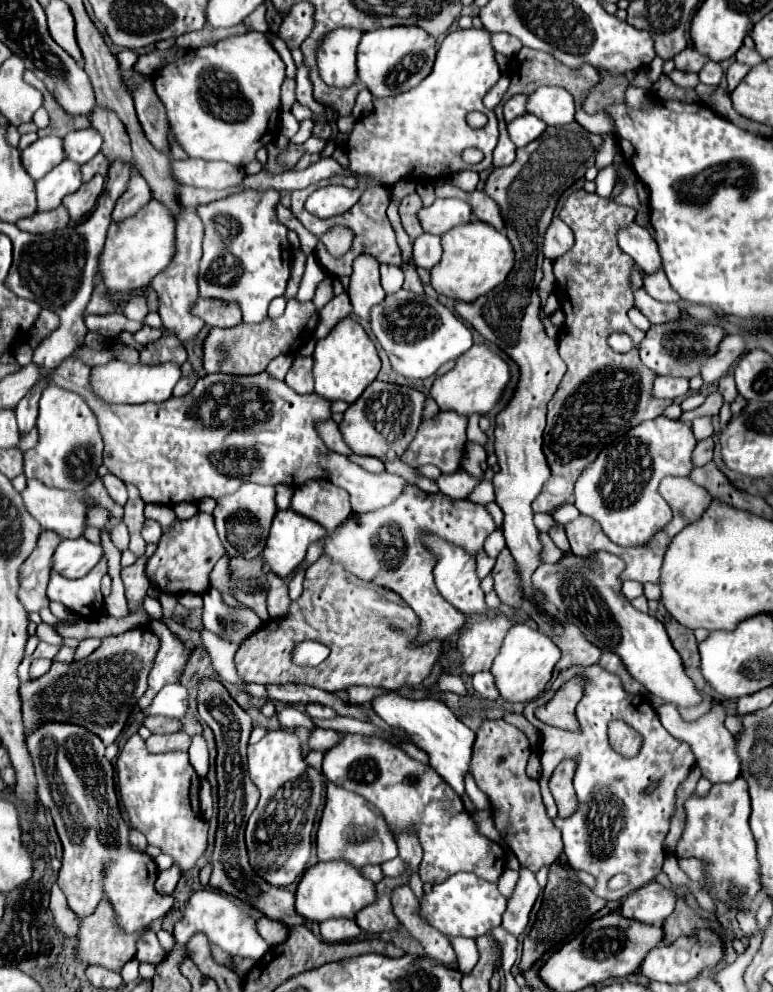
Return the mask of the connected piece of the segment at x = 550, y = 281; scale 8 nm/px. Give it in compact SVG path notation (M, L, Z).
M544 260L544 278L542 278L542 282L540 282L540 290L542 292L546 292L546 294L552 294L554 292L554 288L556 288L556 278L554 278L554 274L552 274L552 260Z

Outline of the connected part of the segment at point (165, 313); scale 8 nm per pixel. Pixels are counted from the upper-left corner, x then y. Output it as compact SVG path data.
M184 208L182 214L176 220L176 256L172 258L172 264L164 268L164 272L156 274L152 278L152 288L156 290L160 298L160 316L164 322L166 330L174 330L180 340L190 340L194 338L200 328L204 328L204 322L196 318L190 308L198 298L198 288L196 288L196 276L200 268L200 256L202 256L202 238L204 238L204 226L202 220L198 218L194 208Z

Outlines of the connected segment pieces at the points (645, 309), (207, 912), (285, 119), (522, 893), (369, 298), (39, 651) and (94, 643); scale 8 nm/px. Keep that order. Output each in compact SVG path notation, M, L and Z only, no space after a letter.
M644 286L634 292L634 298L636 298L636 306L640 308L640 312L642 312L652 324L662 324L662 322L668 322L668 320L676 320L676 318L680 316L680 310L678 310L676 304L664 304L664 302L654 300L654 298L644 290Z
M198 890L192 894L192 898L186 906L186 912L174 924L172 934L178 944L186 944L190 940L190 936L196 932L204 932L210 942L220 946L230 956L244 956L244 958L260 960L268 950L266 940L256 932L256 916L244 914L242 908L232 902L232 898L228 898L220 892L214 892L214 890Z
M290 111L281 112L279 116L280 133L291 139L299 130L299 122Z
M522 868L520 872L520 880L512 892L512 896L508 898L508 908L502 916L502 926L514 934L514 936L520 936L528 924L528 916L530 916L530 910L536 902L540 894L540 886L534 878L534 874L526 868Z
M364 254L354 260L348 296L354 306L354 314L358 314L364 320L370 320L370 308L384 300L376 258Z
M40 642L38 648L36 648L36 652L34 652L32 656L34 656L34 658L50 658L50 660L52 660L58 650L60 650L58 646L50 646L48 642Z
M88 638L88 640L82 640L76 648L76 654L74 654L74 660L80 660L80 658L86 658L88 654L92 654L96 648L100 646L100 640L98 638Z

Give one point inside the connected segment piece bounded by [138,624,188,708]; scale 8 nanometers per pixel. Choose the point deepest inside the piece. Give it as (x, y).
(171, 657)

